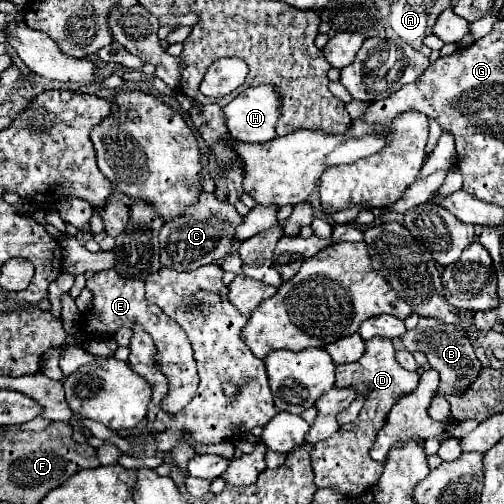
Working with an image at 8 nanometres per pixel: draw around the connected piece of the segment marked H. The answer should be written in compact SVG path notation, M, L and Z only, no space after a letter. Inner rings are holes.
M272 85L248 87L224 107L230 137L244 143L264 143L276 137L280 95Z

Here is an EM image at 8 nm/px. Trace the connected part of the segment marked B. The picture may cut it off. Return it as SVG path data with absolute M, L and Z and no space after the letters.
M422 317L414 329L410 329L402 335L402 343L406 349L422 349L430 367L438 371L440 383L434 393L436 397L448 397L448 395L462 393L466 387L472 385L472 381L476 381L476 377L482 371L482 365L480 365L478 357L474 355L474 347L470 343L468 335L458 325L448 325L438 319Z

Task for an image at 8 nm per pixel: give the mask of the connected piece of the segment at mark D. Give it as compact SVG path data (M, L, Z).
M374 337L366 343L364 357L356 363L336 365L336 383L334 387L354 387L358 395L366 395L362 411L354 423L342 425L330 439L320 441L312 447L312 471L314 483L318 487L338 487L348 497L358 497L360 493L370 491L382 473L382 463L370 459L370 447L380 431L380 425L386 423L386 415L392 405L412 393L420 381L418 373L410 373L394 357L394 345L388 339Z

